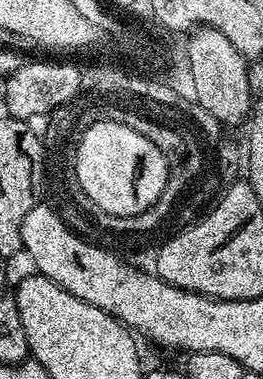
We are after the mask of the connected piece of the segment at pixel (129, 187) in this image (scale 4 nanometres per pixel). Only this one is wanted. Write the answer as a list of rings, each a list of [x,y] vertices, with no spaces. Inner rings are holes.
[[[100,121],[79,133],[76,166],[78,181],[83,190],[107,214],[142,214],[142,205],[154,202],[156,191],[163,186],[165,180],[164,164],[156,156],[156,148],[150,147],[145,139],[134,138],[133,132],[122,130],[118,122],[112,121]]]

